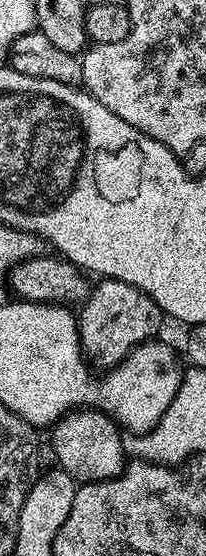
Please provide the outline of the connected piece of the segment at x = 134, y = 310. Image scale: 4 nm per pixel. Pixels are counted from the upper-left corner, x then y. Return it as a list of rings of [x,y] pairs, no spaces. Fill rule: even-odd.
[[[100,278],[86,302],[78,308],[77,322],[79,345],[88,364],[95,369],[110,369],[119,364],[134,347],[152,342],[158,336],[155,334],[162,329],[165,316],[162,309],[133,284]]]

